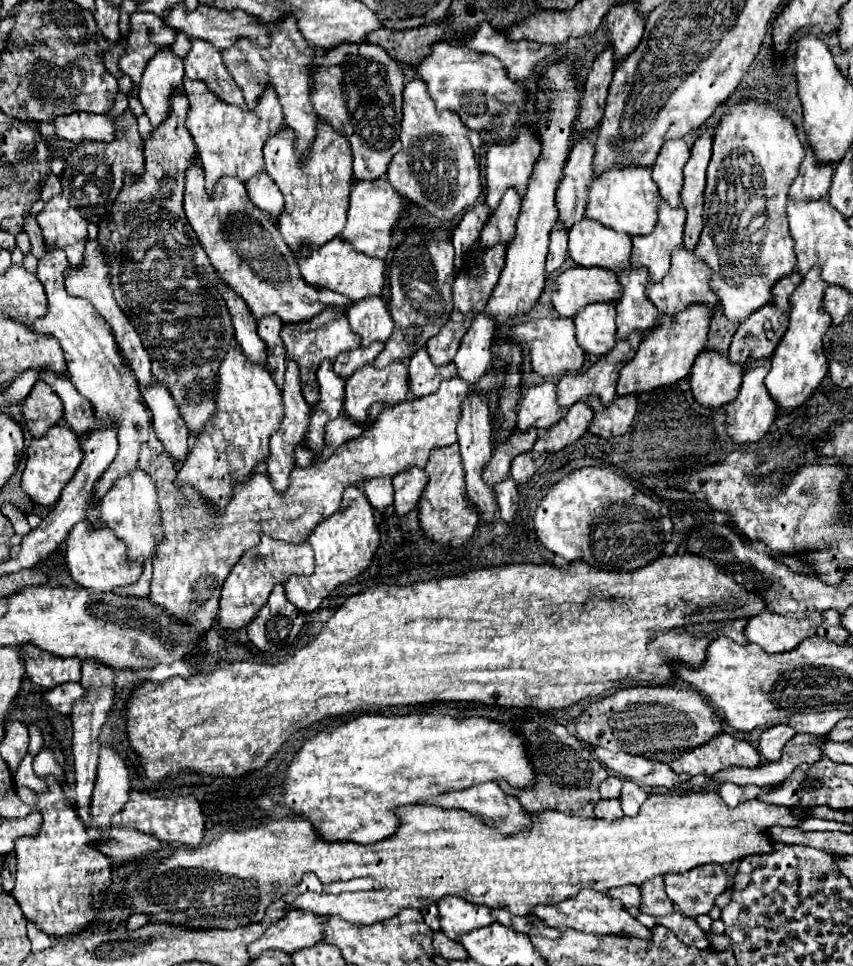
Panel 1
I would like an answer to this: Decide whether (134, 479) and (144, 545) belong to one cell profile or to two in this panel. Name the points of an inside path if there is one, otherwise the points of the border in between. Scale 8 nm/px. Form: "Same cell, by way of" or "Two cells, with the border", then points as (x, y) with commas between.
Same cell, by way of (144, 520)

